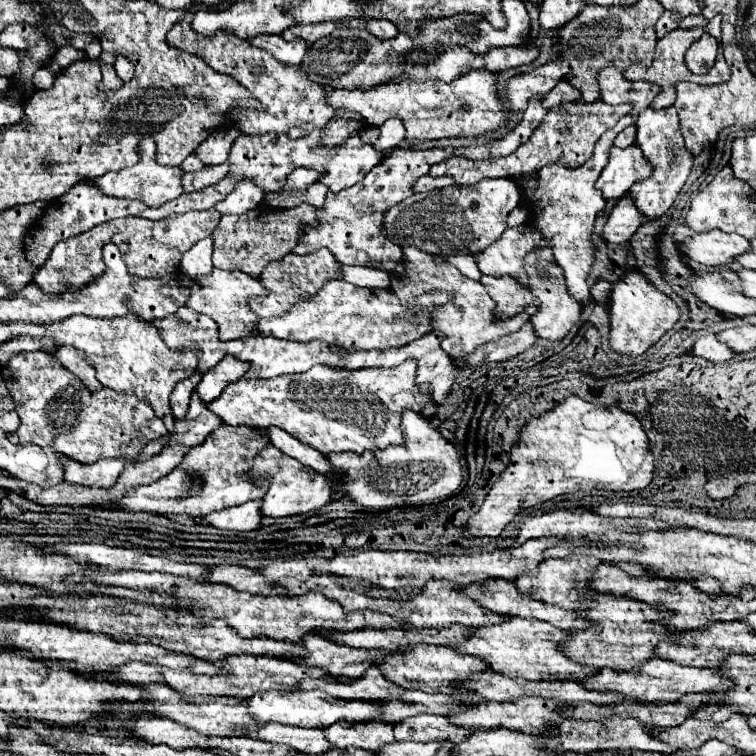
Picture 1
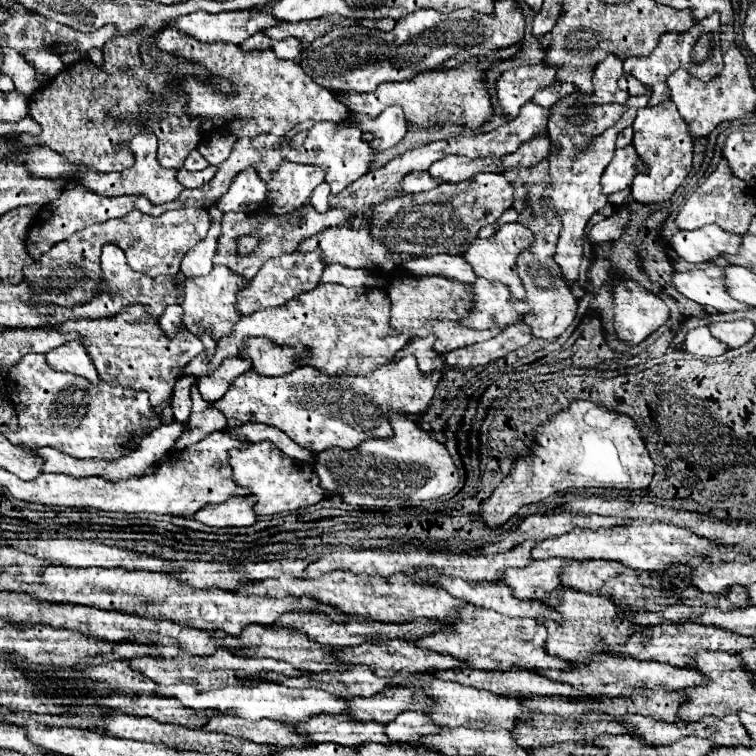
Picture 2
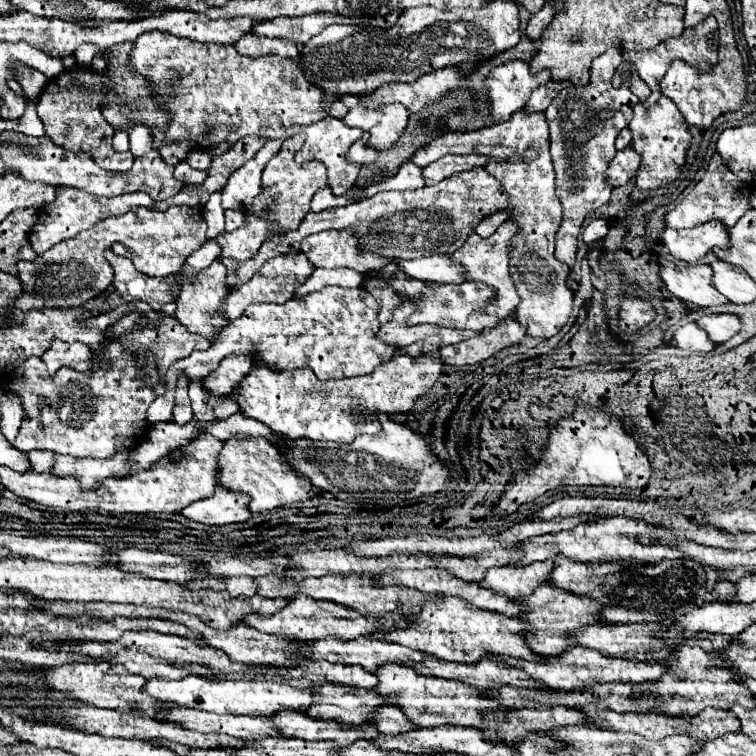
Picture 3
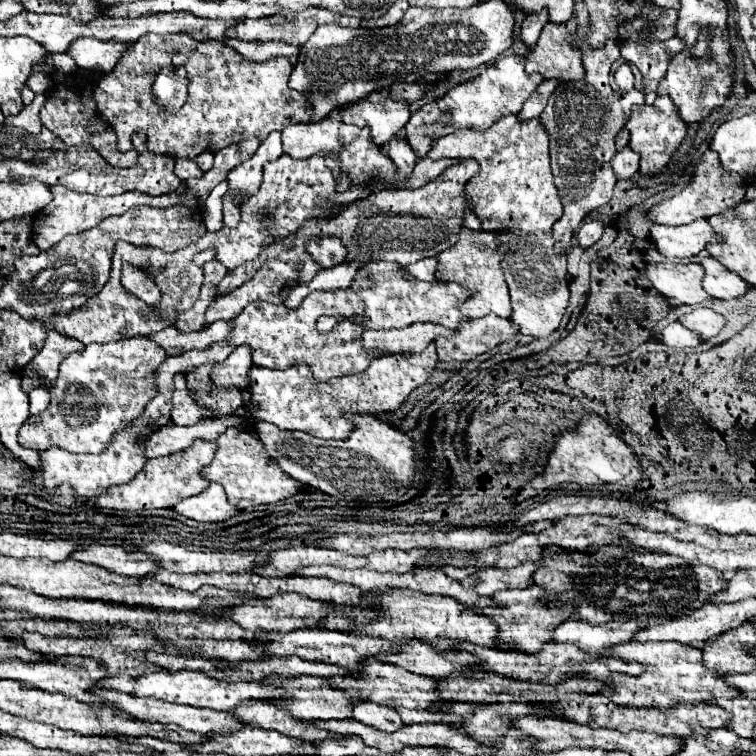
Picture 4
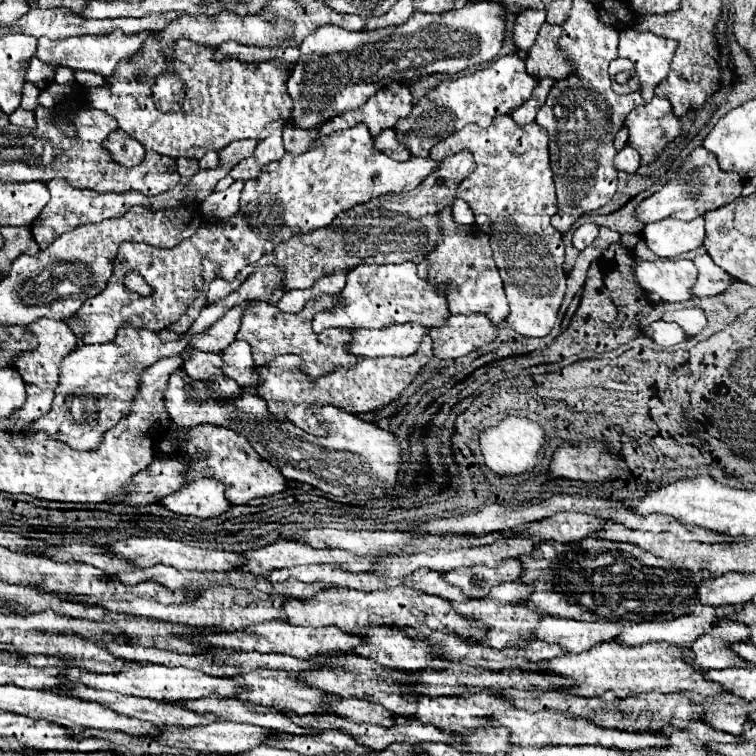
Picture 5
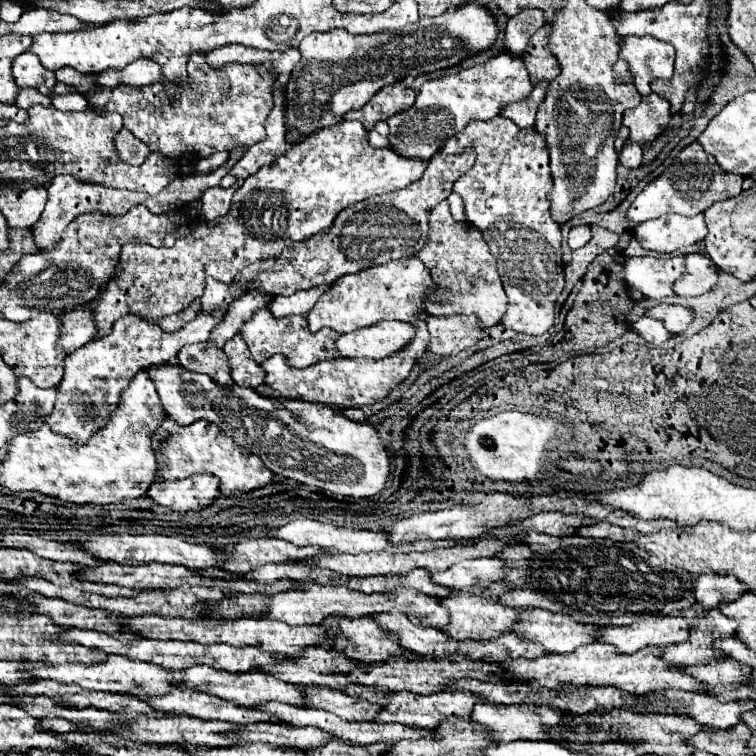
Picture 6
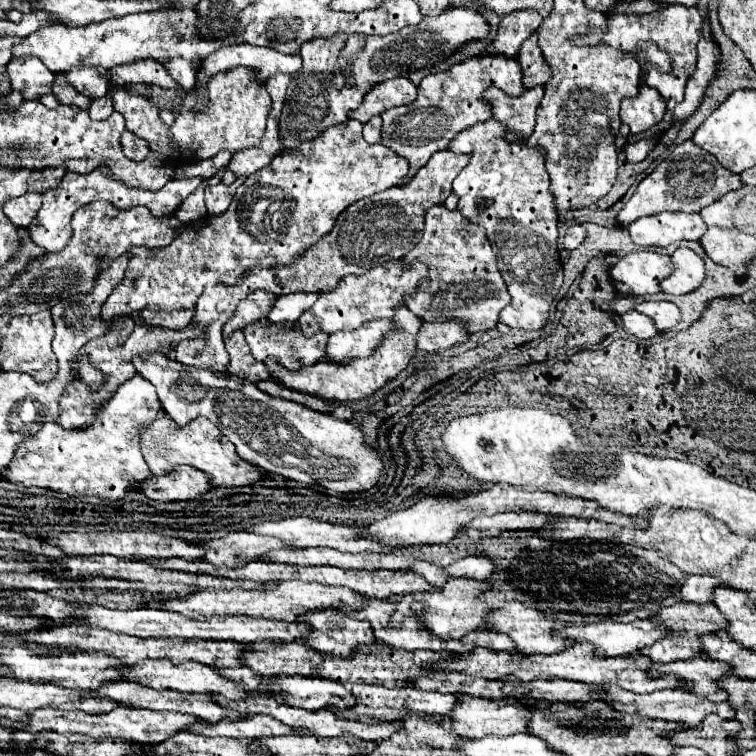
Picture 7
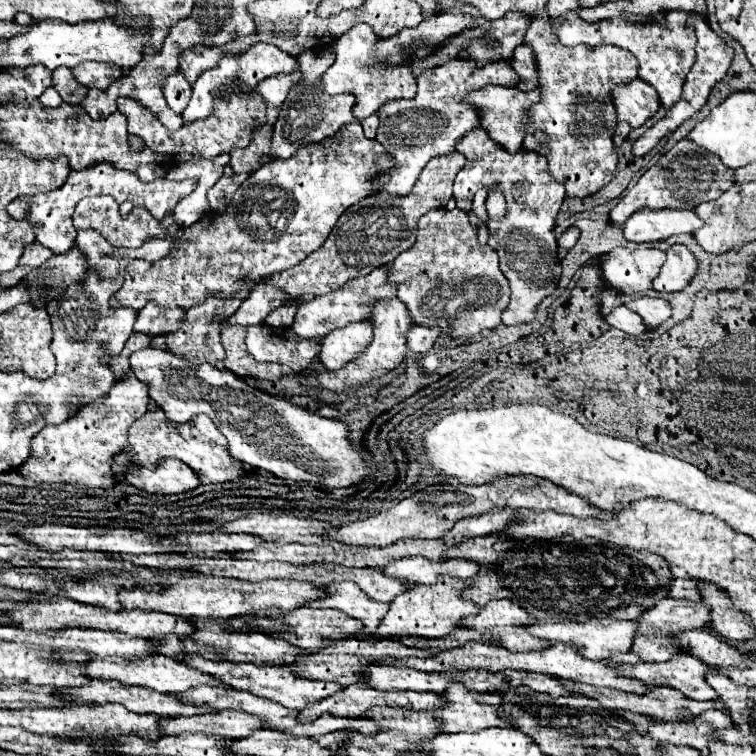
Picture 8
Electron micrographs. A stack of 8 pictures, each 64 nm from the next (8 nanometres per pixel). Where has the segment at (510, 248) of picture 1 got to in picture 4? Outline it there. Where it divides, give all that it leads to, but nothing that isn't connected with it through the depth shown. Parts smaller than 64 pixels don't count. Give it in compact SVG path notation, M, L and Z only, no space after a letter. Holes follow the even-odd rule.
M460 228L458 242L438 254L436 282L456 282L470 290L470 296L458 306L464 316L480 318L486 314L496 314L500 318L508 318L512 312L508 286L504 282L500 268L500 254L496 250L498 250L498 240L494 234Z

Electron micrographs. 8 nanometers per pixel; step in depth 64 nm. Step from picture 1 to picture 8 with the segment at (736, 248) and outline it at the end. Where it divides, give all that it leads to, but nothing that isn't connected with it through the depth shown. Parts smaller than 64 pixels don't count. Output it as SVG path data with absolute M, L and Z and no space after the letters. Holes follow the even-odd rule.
M644 208L624 222L624 238L632 242L654 242L676 234L692 234L696 228L700 228L700 218L692 210Z

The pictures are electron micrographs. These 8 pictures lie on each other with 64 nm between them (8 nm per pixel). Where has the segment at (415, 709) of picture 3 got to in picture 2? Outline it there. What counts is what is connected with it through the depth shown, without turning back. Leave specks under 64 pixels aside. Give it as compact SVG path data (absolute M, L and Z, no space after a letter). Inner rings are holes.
M400 672L392 674L390 678L390 686L392 688L408 688L408 690L424 690L428 696L432 698L436 706L428 712L424 712L432 722L436 722L436 726L444 728L454 728L454 726L468 726L468 728L478 728L478 730L500 730L506 728L510 730L516 722L516 718L526 718L530 712L524 710L518 704L518 698L504 698L504 696L494 696L490 692L472 688L472 686L464 686L455 682L444 681L434 678L432 674L408 674L402 676Z

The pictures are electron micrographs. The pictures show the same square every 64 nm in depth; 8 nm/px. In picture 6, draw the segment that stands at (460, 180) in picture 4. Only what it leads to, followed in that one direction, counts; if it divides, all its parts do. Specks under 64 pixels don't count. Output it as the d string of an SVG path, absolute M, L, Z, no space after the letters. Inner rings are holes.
M436 152L428 168L424 170L424 176L416 182L408 184L406 188L386 192L384 196L372 196L362 202L356 202L354 206L344 208L332 228L328 232L320 232L312 236L312 240L306 240L304 244L296 244L292 252L284 252L280 260L262 260L260 264L254 264L254 268L246 268L242 272L242 284L236 280L232 284L218 282L214 278L208 278L210 286L206 286L202 298L200 298L200 310L206 314L212 314L216 310L226 312L234 300L244 296L248 292L248 286L252 282L260 282L260 288L272 296L290 296L298 290L310 290L322 284L334 284L338 278L366 270L376 264L384 264L388 260L398 260L406 256L414 256L428 236L428 212L442 200L448 198L452 192L452 184L474 164L474 152L462 152L462 154L444 154Z

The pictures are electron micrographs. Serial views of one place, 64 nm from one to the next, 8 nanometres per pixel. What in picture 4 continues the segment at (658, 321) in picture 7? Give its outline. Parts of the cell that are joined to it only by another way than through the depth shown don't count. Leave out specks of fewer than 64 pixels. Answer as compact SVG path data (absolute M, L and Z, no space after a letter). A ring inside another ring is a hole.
M696 308L684 316L678 318L680 324L684 324L686 328L694 330L696 334L700 334L702 338L710 338L714 334L718 334L718 330L724 326L724 318L720 318L716 312L708 310L708 308Z

